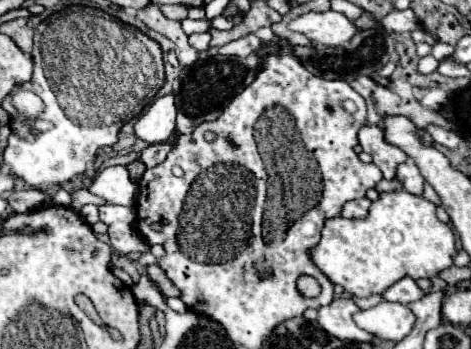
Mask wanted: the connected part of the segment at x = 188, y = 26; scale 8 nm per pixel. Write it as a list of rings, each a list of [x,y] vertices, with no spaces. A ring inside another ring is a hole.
[[[183,19],[183,21],[181,21],[181,27],[183,27],[183,31],[185,31],[187,35],[191,35],[191,33],[205,33],[205,31],[209,31],[209,25],[211,25],[209,19],[201,19],[201,21]]]

